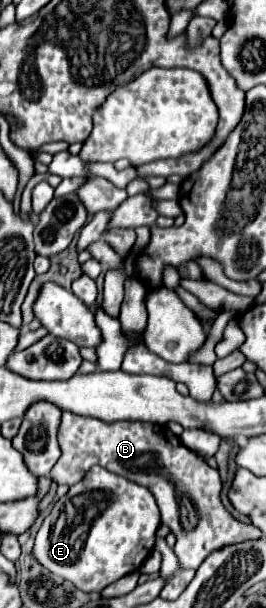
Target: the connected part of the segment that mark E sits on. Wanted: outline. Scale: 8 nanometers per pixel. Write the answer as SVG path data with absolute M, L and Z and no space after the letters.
M91 467L91 471L75 485L69 487L67 495L57 499L51 513L43 519L35 545L33 545L33 559L41 563L53 575L59 575L71 581L81 591L103 591L107 585L115 583L117 579L137 571L141 563L149 557L155 545L155 531L159 527L159 507L151 491L147 487L137 485L121 475L115 475L103 467Z

